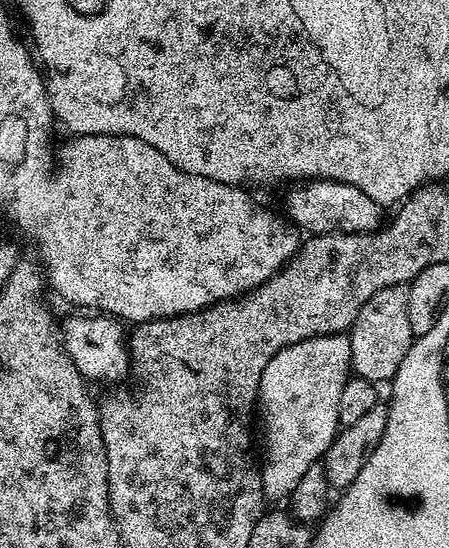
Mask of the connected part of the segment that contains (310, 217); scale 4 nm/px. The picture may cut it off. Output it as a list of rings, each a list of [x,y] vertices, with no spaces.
[[[315,178],[294,184],[286,194],[287,219],[299,231],[307,235],[315,234],[371,234],[373,230],[383,225],[383,207],[376,204],[376,200],[364,196],[360,188],[352,188],[352,184],[344,184],[327,178]]]

